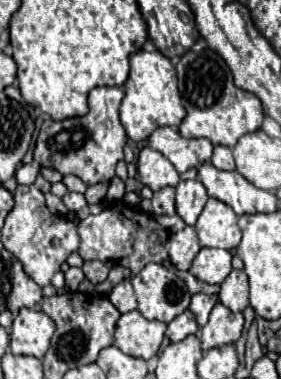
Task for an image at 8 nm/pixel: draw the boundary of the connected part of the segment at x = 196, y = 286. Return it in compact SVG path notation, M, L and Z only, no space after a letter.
M176 272L184 282L186 282L186 286L188 286L188 290L190 290L190 294L200 294L200 292L204 292L204 294L218 294L218 286L210 286L210 284L204 284L202 280L196 280L190 272Z

